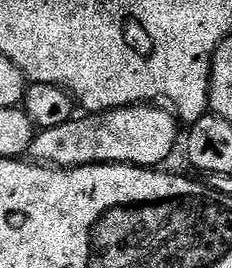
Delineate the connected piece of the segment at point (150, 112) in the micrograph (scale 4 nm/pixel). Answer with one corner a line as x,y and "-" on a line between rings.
160,104
123,106
117,110
103,110
101,114
88,112
73,117
66,124
39,131
31,142
28,154
39,165
55,169
99,166
110,162
156,168
159,162
171,156
176,146
176,137
182,134
179,128
175,113

